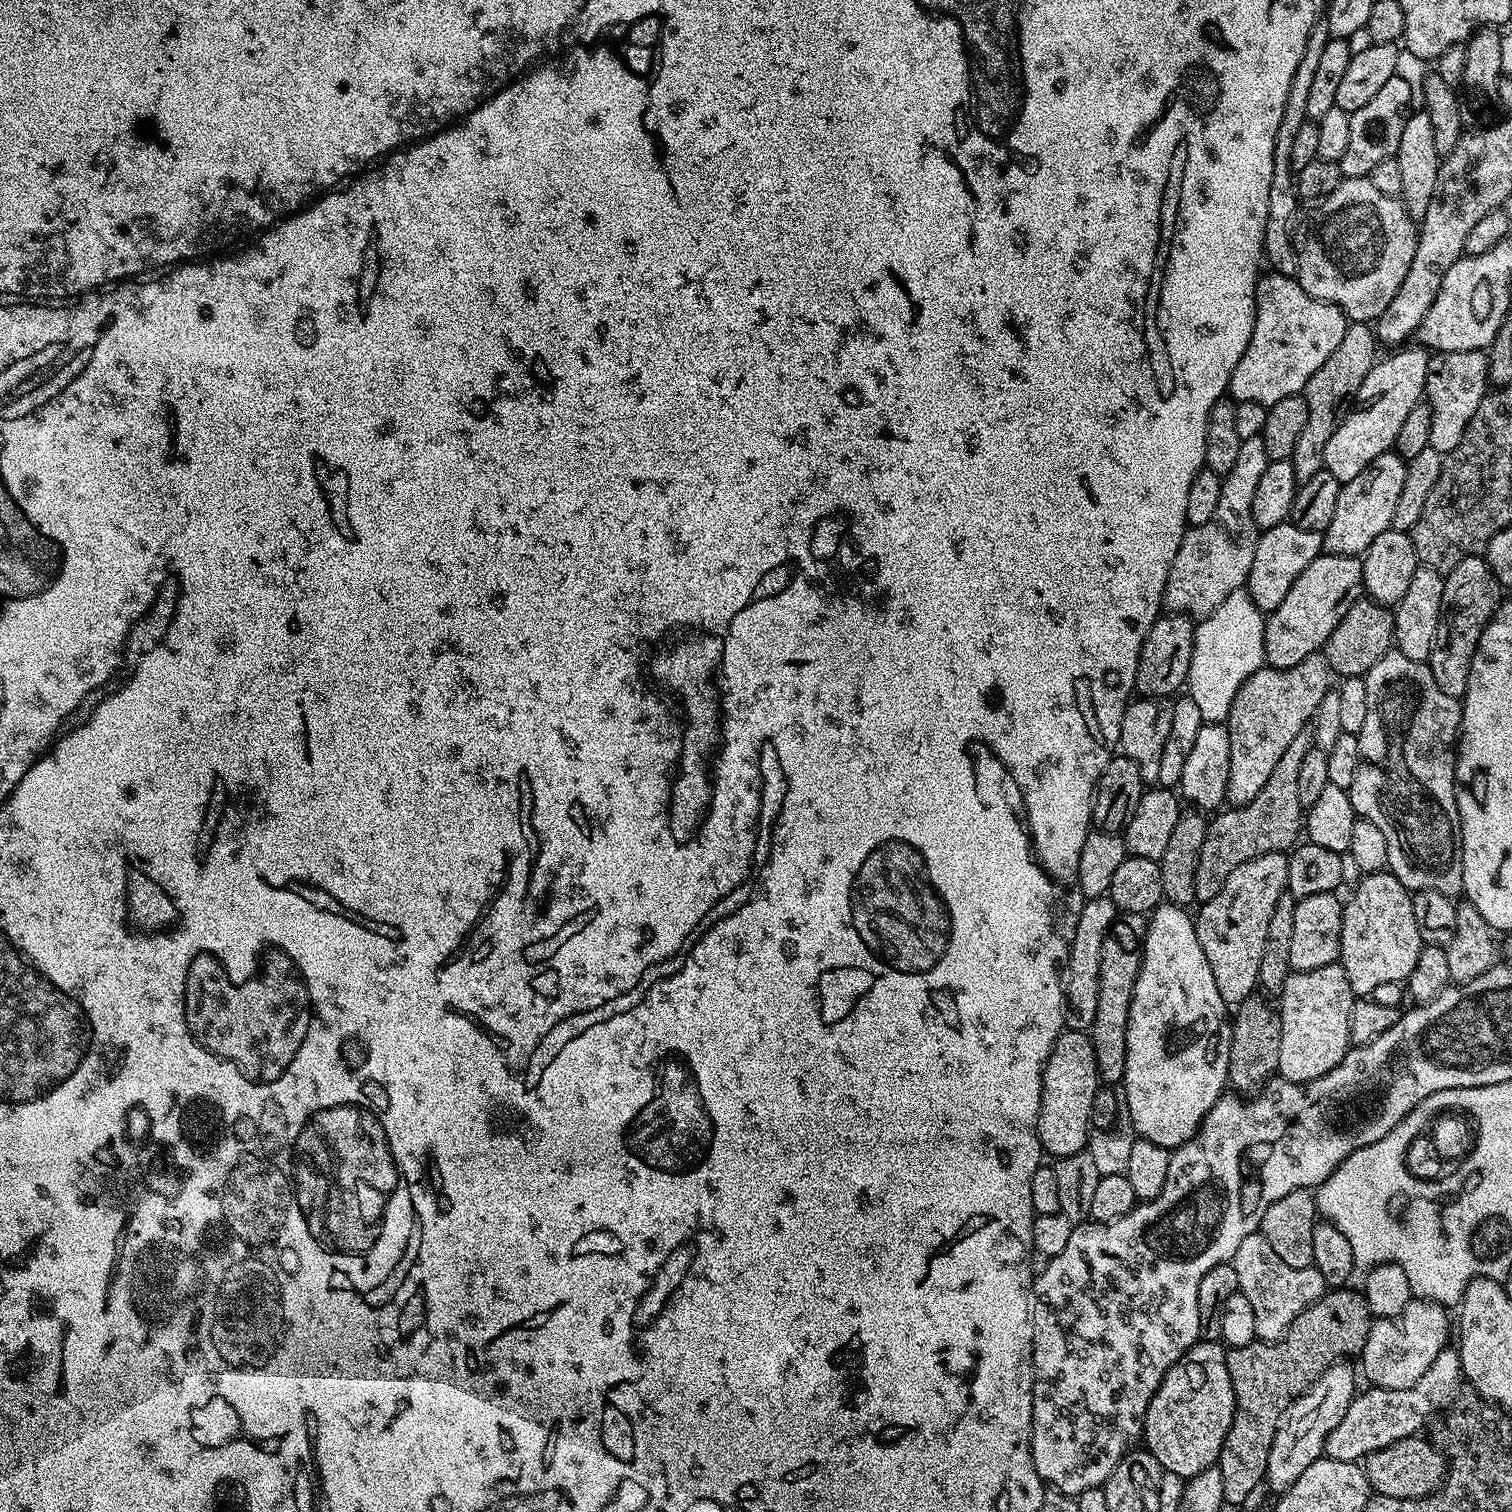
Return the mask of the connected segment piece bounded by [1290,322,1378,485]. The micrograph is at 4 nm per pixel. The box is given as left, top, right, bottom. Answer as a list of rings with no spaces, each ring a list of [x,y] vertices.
[[[1349,323],[1346,334],[1342,334],[1342,342],[1338,342],[1338,350],[1334,350],[1334,354],[1330,354],[1330,358],[1326,358],[1326,362],[1322,362],[1322,366],[1318,366],[1314,374],[1310,374],[1310,382],[1306,382],[1302,393],[1308,407],[1306,426],[1303,427],[1290,457],[1297,485],[1304,484],[1309,478],[1314,478],[1314,474],[1324,471],[1326,442],[1330,442],[1330,434],[1334,434],[1336,425],[1342,419],[1340,407],[1355,397],[1366,374],[1370,374],[1378,359],[1376,348],[1378,349],[1378,341],[1375,331],[1367,323]]]

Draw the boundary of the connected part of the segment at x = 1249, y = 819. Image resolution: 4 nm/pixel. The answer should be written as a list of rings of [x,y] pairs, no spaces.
[[[1305,730],[1290,742],[1286,754],[1278,758],[1266,786],[1250,798],[1250,802],[1225,807],[1208,820],[1206,838],[1202,842],[1202,854],[1198,854],[1198,870],[1194,870],[1194,892],[1197,901],[1214,898],[1218,890],[1230,878],[1230,873],[1242,862],[1271,852],[1287,853],[1297,843],[1302,832],[1302,809],[1298,802],[1298,770],[1302,770],[1302,758],[1314,747],[1311,731]]]

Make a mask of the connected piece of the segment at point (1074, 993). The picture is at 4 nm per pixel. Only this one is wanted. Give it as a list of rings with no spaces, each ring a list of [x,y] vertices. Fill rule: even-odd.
[[[1099,896],[1093,900],[1085,900],[1082,914],[1078,914],[1078,926],[1074,930],[1074,938],[1070,946],[1070,954],[1066,961],[1066,979],[1064,982],[1065,1025],[1073,1032],[1088,1032],[1094,1022],[1094,1010],[1098,1006],[1098,982],[1102,966],[1102,942],[1117,923],[1118,909],[1109,896]]]

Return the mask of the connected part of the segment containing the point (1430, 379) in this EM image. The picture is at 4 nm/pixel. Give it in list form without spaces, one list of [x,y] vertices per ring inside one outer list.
[[[1487,351],[1436,352],[1429,359],[1424,383],[1424,396],[1432,411],[1429,448],[1441,454],[1454,450],[1454,446],[1462,442],[1462,434],[1466,434],[1466,426],[1470,418],[1474,418],[1474,410],[1478,410],[1478,402],[1482,402],[1489,388]]]

